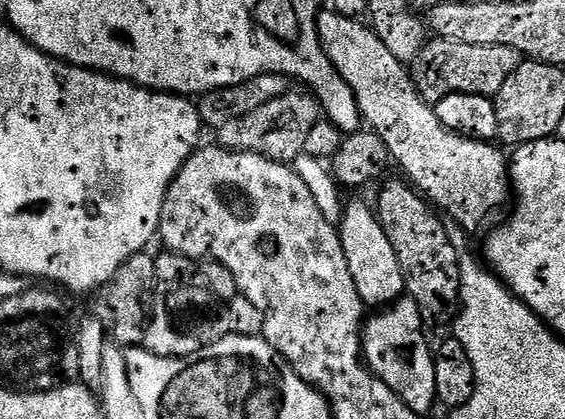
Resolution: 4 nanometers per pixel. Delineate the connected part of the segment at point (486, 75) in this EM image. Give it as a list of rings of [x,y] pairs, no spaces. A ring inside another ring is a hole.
[[[428,40],[420,55],[411,63],[412,83],[420,97],[429,104],[442,101],[451,94],[477,94],[492,98],[518,69],[522,56],[514,48],[502,44],[458,44],[447,40]]]

